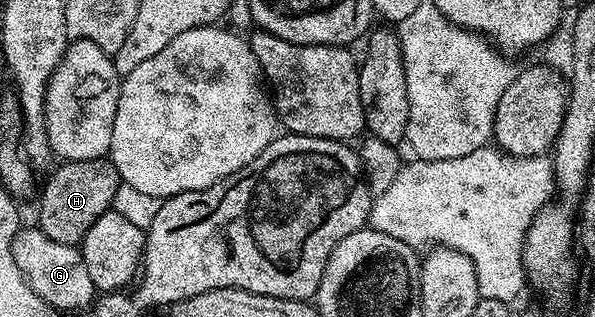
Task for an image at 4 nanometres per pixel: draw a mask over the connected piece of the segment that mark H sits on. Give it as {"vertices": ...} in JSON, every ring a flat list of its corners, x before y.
{"vertices":[[100,157,87,161,62,161,56,165,49,170,51,173,47,175,46,182,43,185,41,182,36,225,55,243,78,247,84,235,88,235,88,227,92,227,100,215,111,212,113,205,110,204,117,199,118,188,123,188,124,182,116,167,104,163]]}

